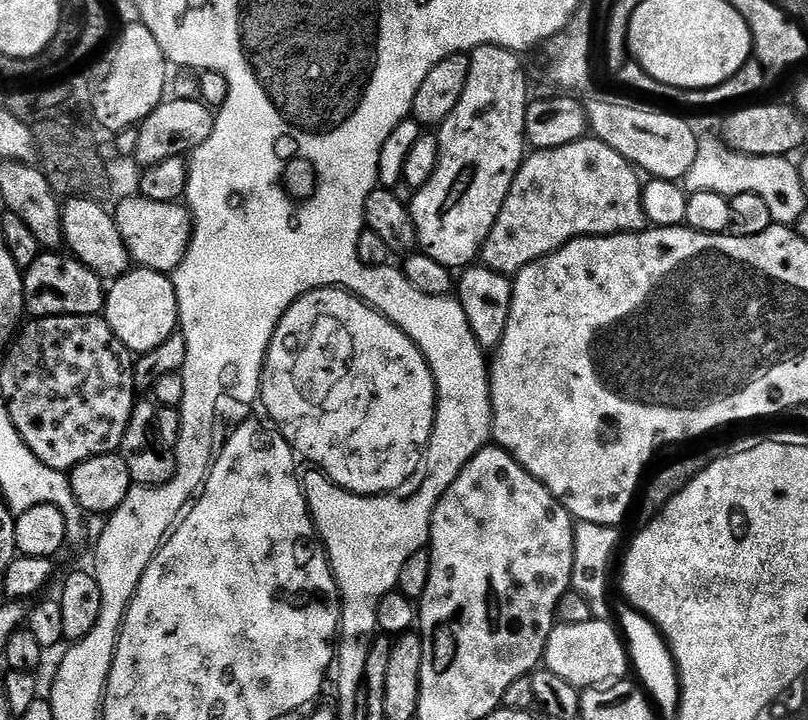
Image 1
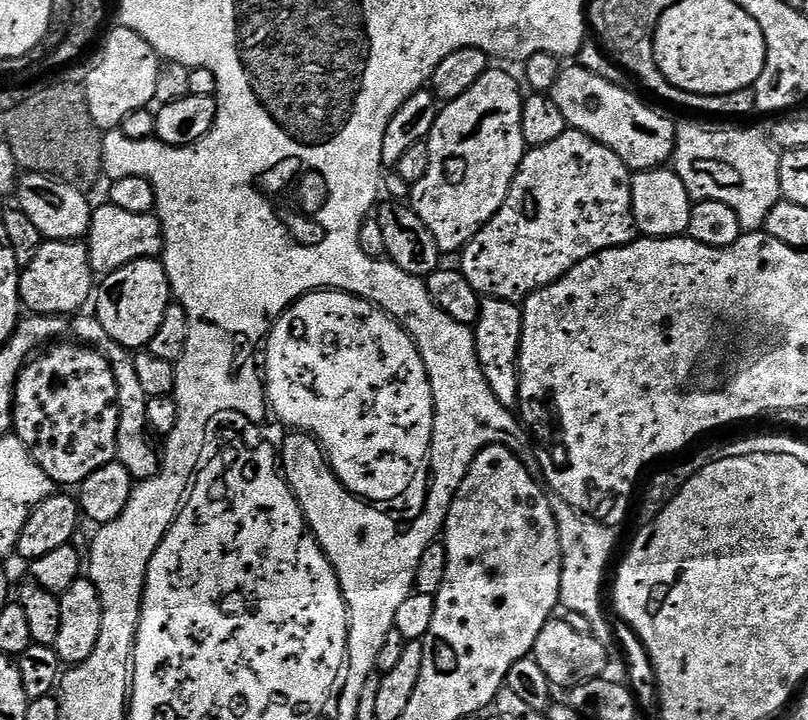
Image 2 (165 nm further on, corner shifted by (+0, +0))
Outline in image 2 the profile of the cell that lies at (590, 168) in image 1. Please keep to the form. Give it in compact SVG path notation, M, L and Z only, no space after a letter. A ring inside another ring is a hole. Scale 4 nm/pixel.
M569 130L562 138L546 142L546 146L528 148L506 194L506 202L502 202L498 214L459 253L459 272L481 297L523 302L532 292L562 278L578 262L602 250L631 244L638 236L632 213L632 177L633 173L614 150L602 146L585 132Z

